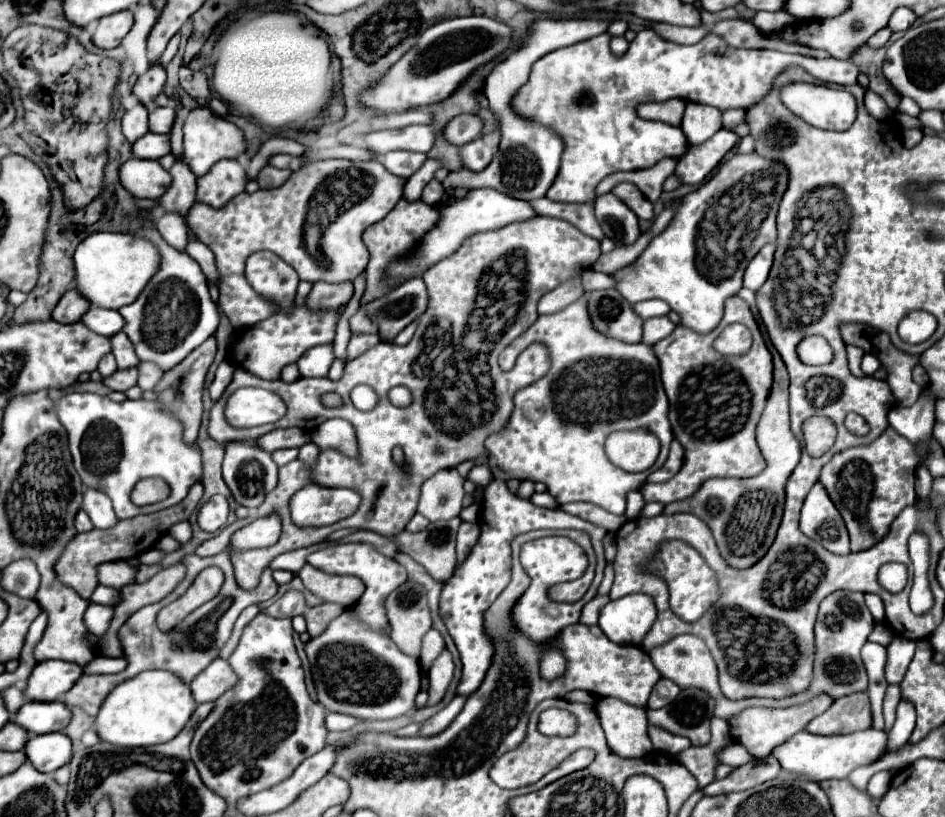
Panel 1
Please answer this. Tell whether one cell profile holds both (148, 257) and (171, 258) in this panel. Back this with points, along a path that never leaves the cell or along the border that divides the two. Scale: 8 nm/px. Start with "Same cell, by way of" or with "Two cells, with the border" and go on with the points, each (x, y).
Two cells, with the border (124, 306), (133, 303), (140, 296), (148, 281), (158, 272), (161, 261), (159, 249), (151, 241), (137, 234)

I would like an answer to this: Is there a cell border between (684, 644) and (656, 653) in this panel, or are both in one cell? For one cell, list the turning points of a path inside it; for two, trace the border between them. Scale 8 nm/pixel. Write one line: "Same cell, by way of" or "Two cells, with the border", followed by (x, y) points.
Same cell, by way of (669, 651)

